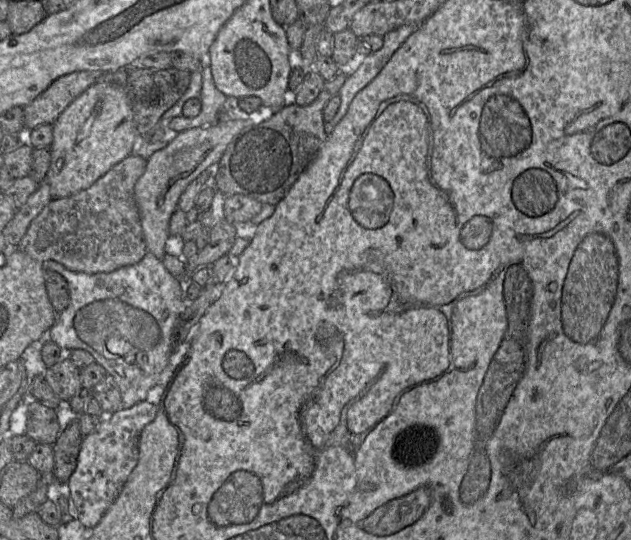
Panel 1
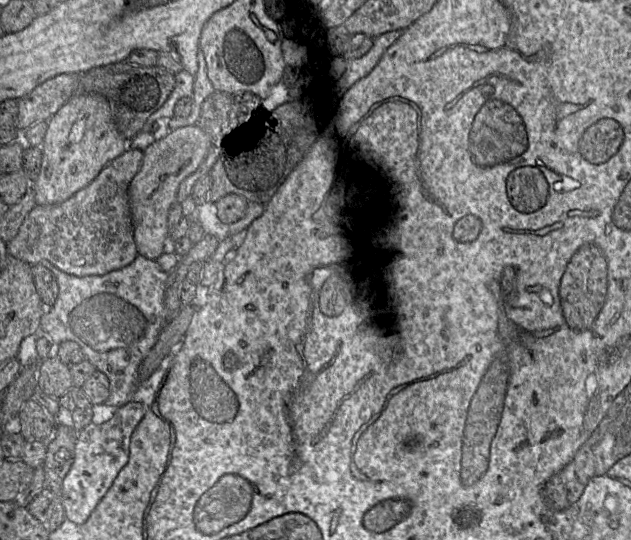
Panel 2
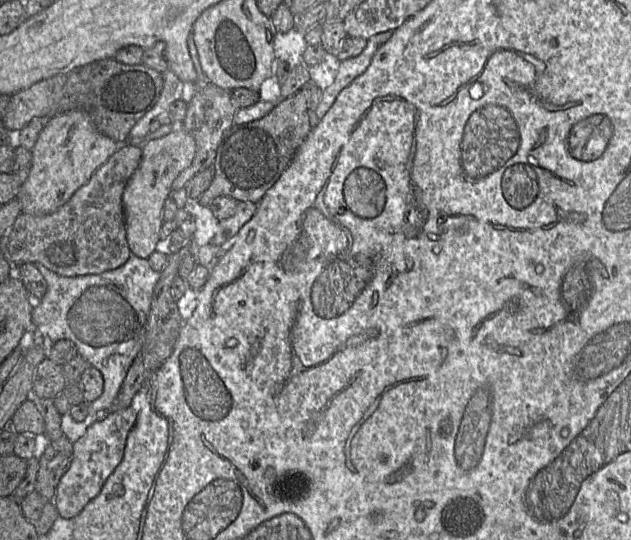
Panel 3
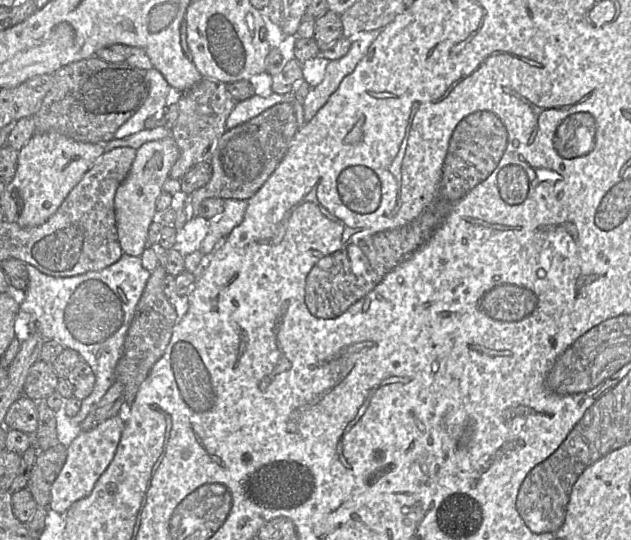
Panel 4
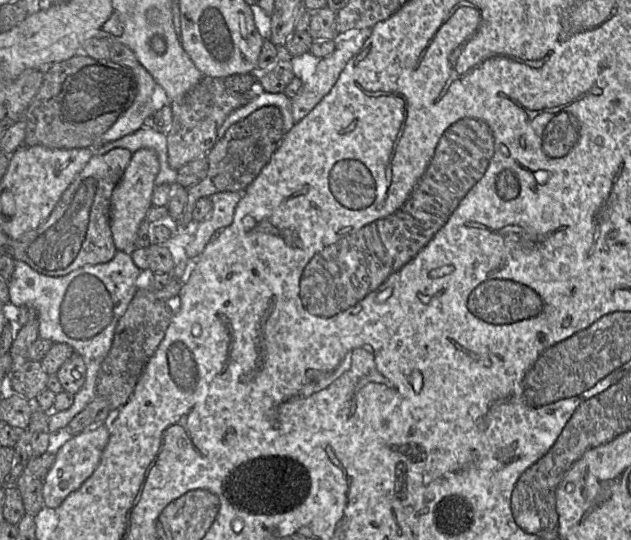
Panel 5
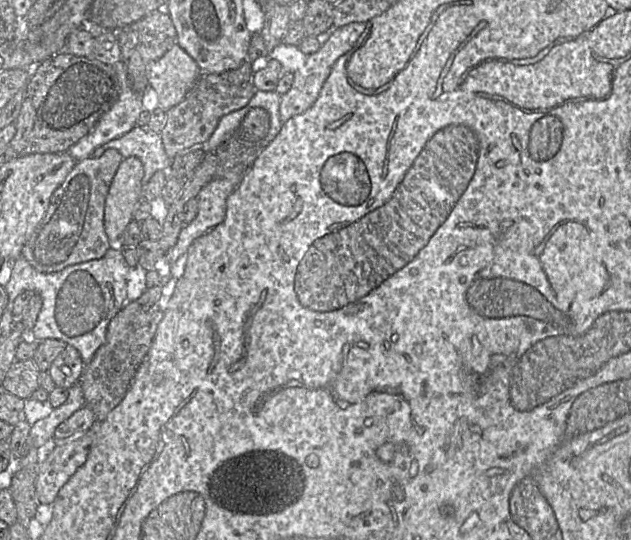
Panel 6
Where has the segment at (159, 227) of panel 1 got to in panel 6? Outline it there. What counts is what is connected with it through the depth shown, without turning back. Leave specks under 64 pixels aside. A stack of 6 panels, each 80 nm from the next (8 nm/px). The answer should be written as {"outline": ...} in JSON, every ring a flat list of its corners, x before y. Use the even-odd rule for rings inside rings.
{"outline":[[136,157,123,159,109,187,104,206,104,229,110,246,122,251,121,236,142,198,144,169]]}

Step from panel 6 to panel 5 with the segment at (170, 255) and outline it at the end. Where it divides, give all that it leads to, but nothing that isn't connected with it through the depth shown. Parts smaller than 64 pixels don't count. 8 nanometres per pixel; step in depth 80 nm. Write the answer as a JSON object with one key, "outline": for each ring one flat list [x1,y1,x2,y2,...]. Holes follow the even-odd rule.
{"outline":[[220,192,209,197,213,206,212,212,198,223,195,235,186,247,188,258,196,260,207,244,220,231,232,224,235,208,242,195,243,192]]}

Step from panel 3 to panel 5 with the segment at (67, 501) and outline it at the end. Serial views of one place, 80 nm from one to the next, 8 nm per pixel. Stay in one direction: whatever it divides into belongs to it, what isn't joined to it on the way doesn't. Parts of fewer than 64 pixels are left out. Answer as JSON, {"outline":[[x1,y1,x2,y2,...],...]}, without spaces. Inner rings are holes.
{"outline":[[105,424,75,434,55,454,55,461,46,475,43,485,45,506,56,509,73,491,76,491,97,468,102,453,109,441,109,430]]}

